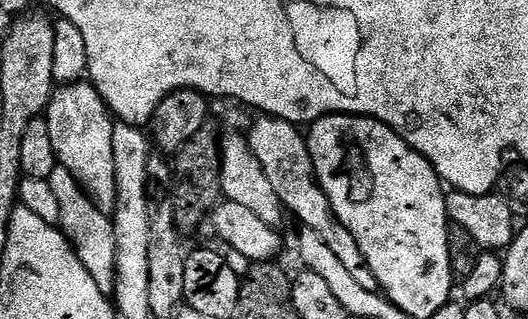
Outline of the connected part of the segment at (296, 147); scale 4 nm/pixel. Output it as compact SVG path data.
M263 114L258 118L260 120L252 126L251 132L246 133L246 138L253 154L257 156L257 162L261 162L265 170L265 178L269 178L273 190L277 190L277 198L281 198L284 209L290 215L292 212L300 220L303 228L313 230L325 241L325 246L333 250L334 256L348 268L350 276L358 284L365 286L365 290L379 292L377 278L365 262L365 254L361 254L361 246L357 246L357 238L353 238L353 234L345 230L329 198L321 190L319 181L315 178L315 167L313 158L309 154L306 135L296 125L287 120L278 120L276 116Z

